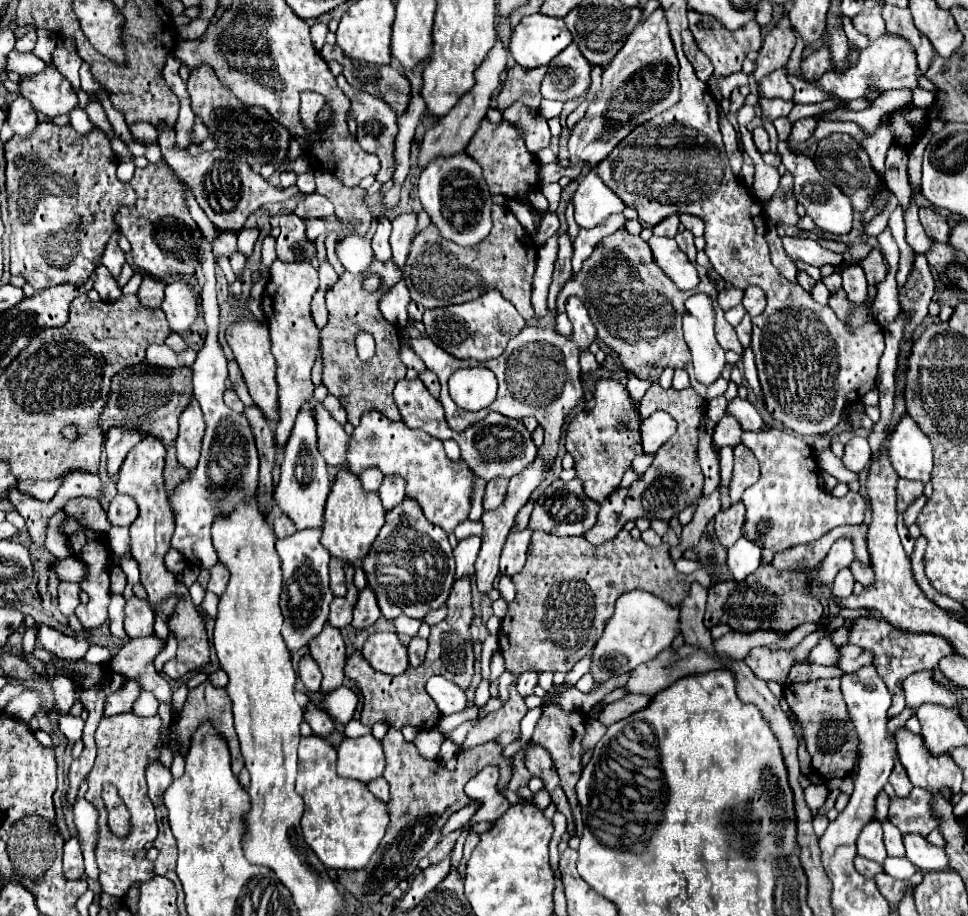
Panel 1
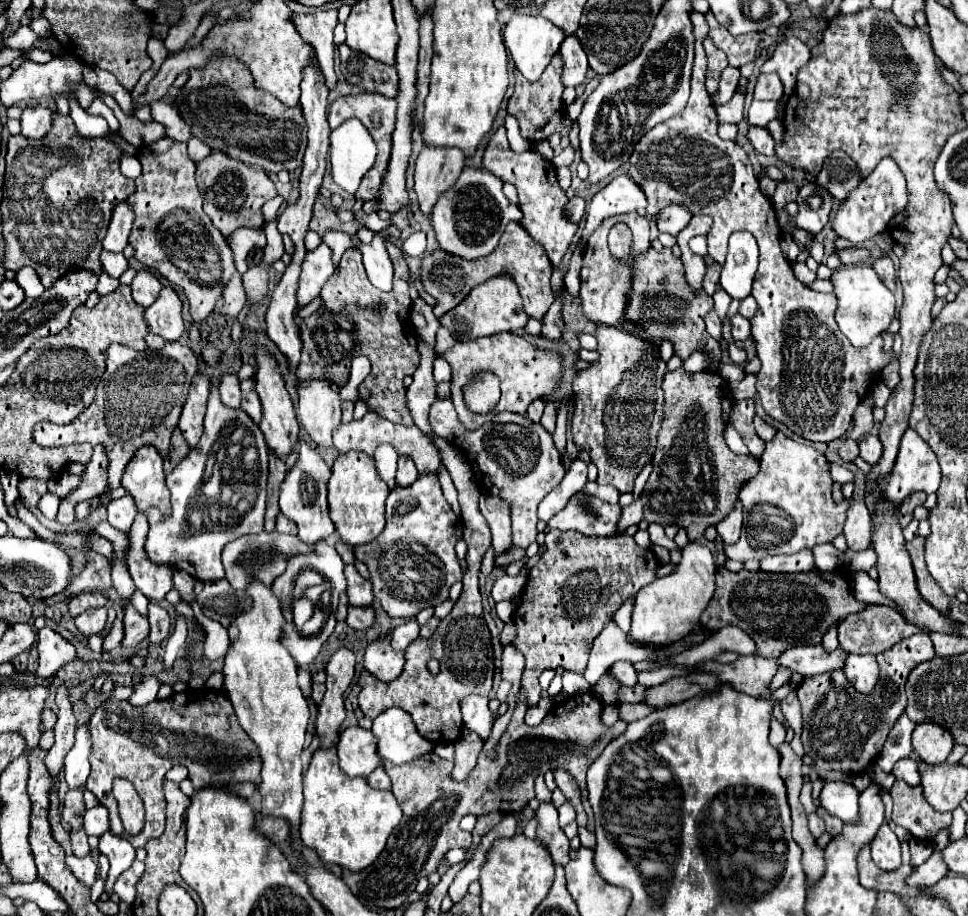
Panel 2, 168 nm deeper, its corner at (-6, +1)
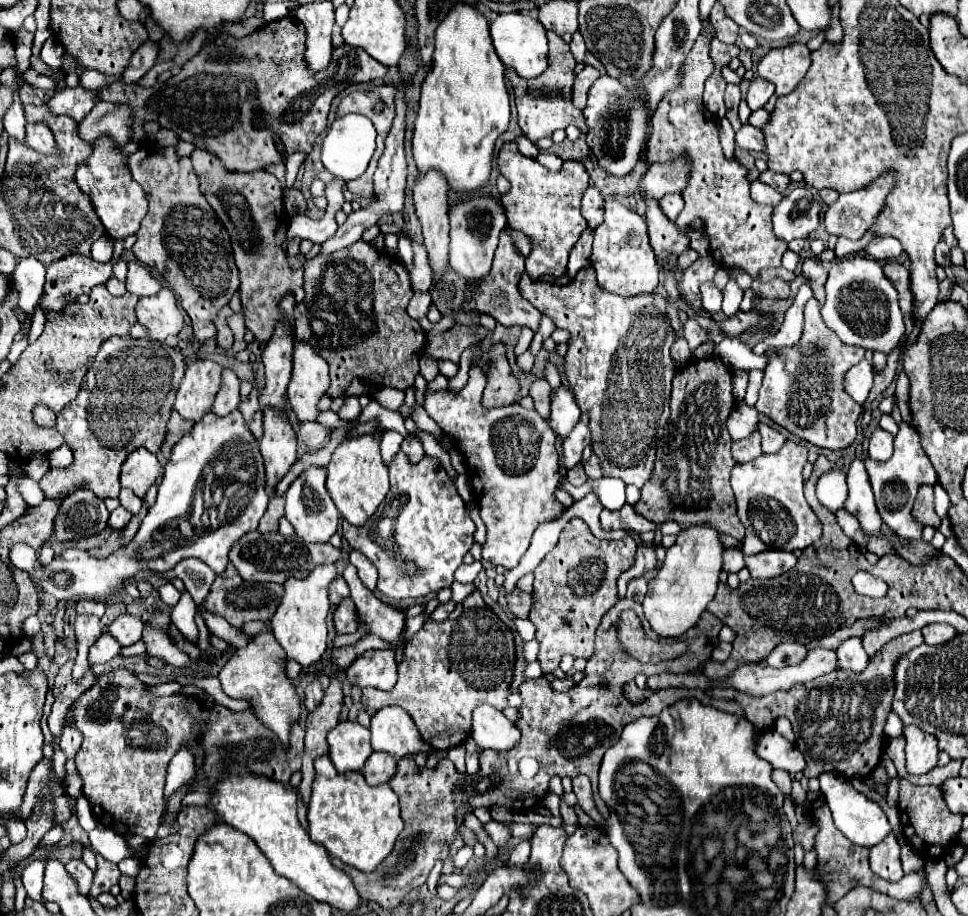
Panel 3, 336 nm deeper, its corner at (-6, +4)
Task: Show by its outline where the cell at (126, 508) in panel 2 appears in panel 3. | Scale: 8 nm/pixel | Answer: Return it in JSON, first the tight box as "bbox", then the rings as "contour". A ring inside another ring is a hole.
{"bbox":[108,508,132,530],"contour":[[[116,508],[112,514],[110,514],[110,520],[108,520],[108,524],[110,524],[110,528],[112,530],[120,530],[120,528],[124,528],[128,522],[130,522],[130,518],[132,518],[132,514],[126,510],[126,508]]]}

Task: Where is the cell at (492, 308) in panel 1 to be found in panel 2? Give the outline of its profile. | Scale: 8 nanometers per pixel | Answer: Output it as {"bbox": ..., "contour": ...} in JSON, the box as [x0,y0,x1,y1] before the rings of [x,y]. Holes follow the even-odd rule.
{"bbox":[438,277,528,341],"contour":[[[494,277],[494,279],[488,279],[486,283],[474,287],[470,291],[470,295],[458,307],[454,307],[446,315],[442,315],[438,321],[444,327],[452,327],[450,333],[454,339],[472,341],[478,337],[496,335],[500,331],[524,329],[528,315],[522,309],[522,299],[520,299],[516,283],[510,277]]]}

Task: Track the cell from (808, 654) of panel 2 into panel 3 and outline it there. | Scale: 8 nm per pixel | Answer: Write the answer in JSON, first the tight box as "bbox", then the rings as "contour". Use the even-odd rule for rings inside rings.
{"bbox":[764,642,806,668],"contour":[[[782,642],[778,644],[770,656],[764,660],[766,666],[772,668],[784,668],[784,666],[792,666],[792,664],[800,664],[806,658],[806,646],[798,644],[798,642]]]}

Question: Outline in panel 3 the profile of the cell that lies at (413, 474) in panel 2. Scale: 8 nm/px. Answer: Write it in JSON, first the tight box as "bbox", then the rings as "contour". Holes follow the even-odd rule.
{"bbox":[402,436,426,462],"contour":[[[408,436],[404,438],[402,442],[402,452],[406,452],[406,456],[412,460],[412,462],[418,462],[422,460],[426,454],[424,454],[424,448],[422,448],[422,442],[416,438],[416,436]]]}

